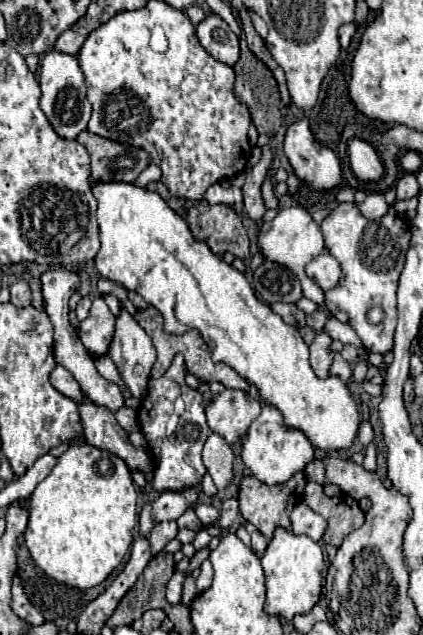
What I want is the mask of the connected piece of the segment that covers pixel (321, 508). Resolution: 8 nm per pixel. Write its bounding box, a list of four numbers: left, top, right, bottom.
[304,481,364,547]

